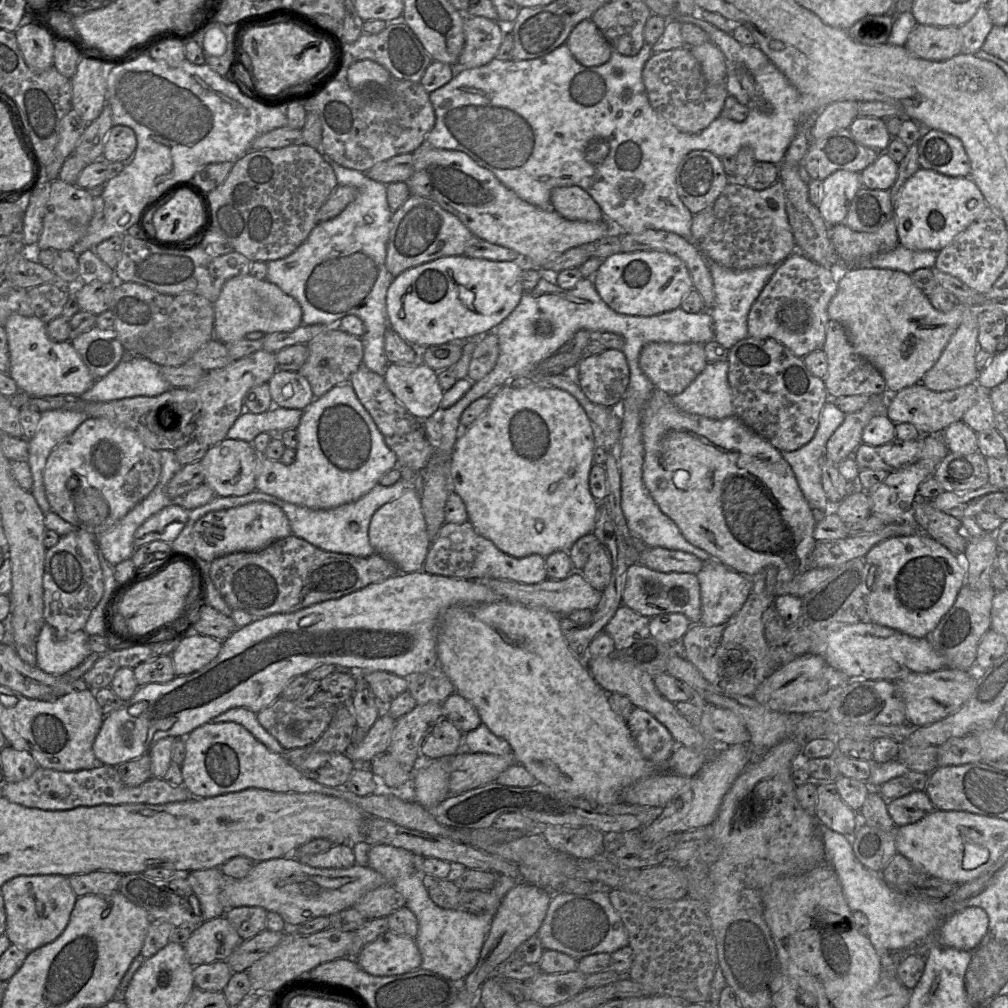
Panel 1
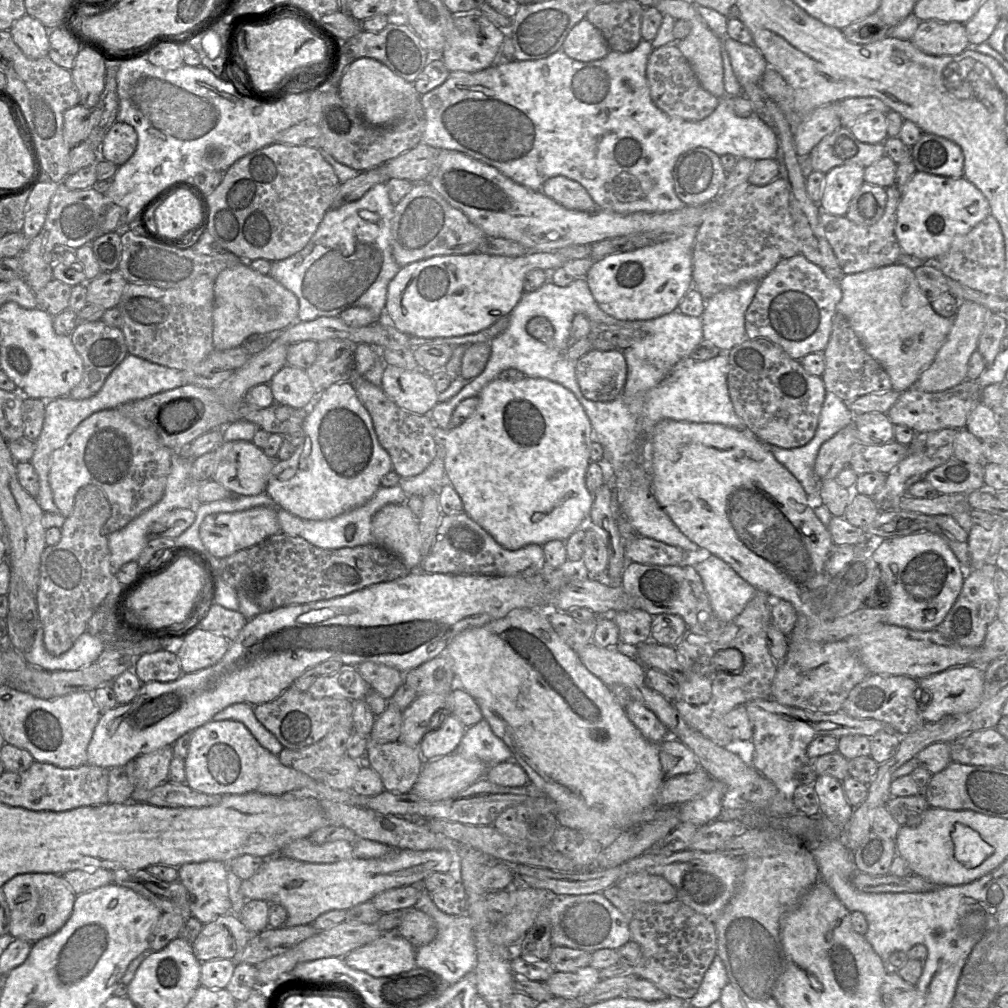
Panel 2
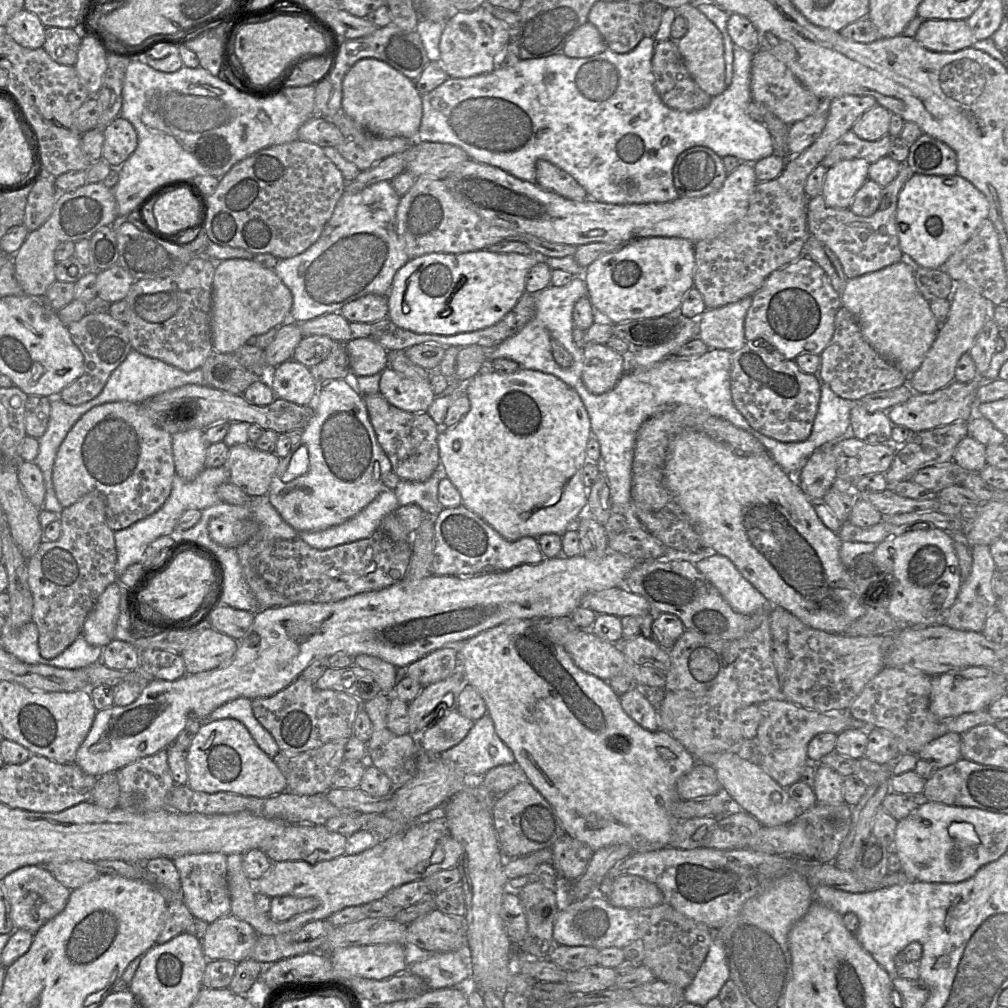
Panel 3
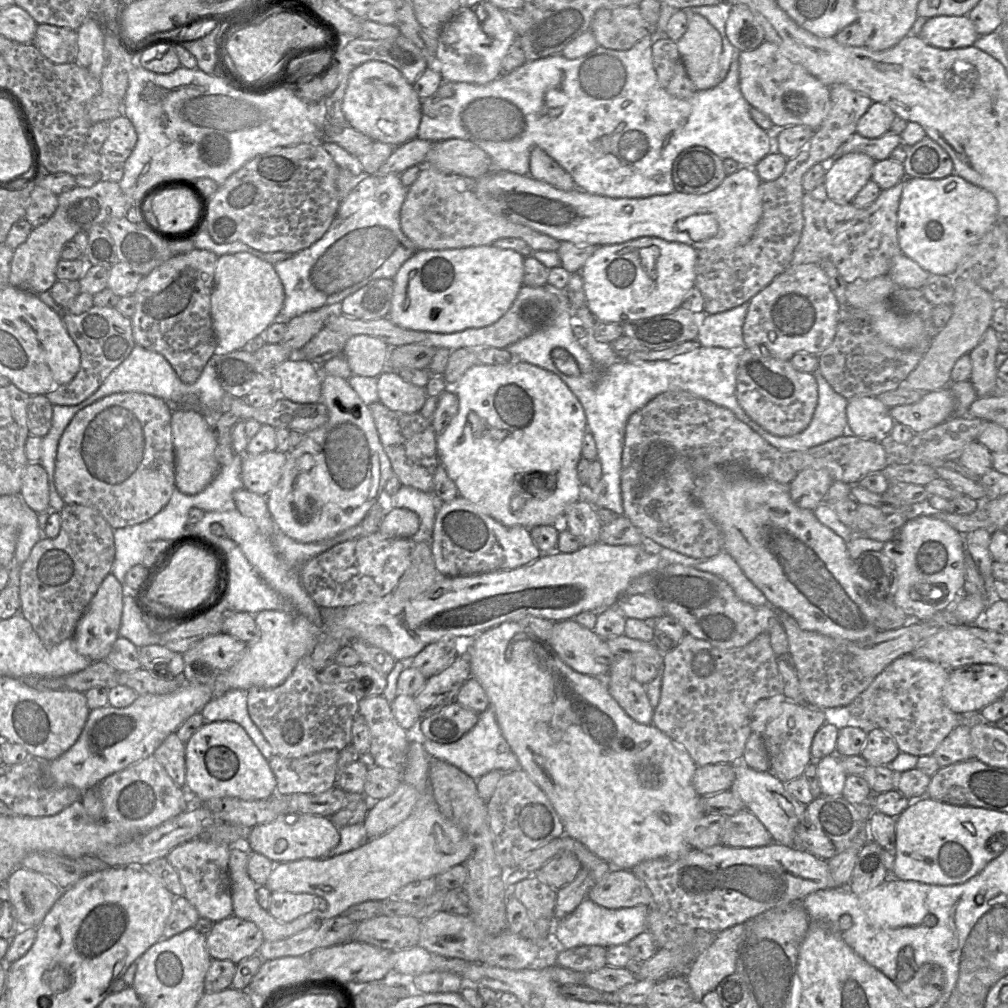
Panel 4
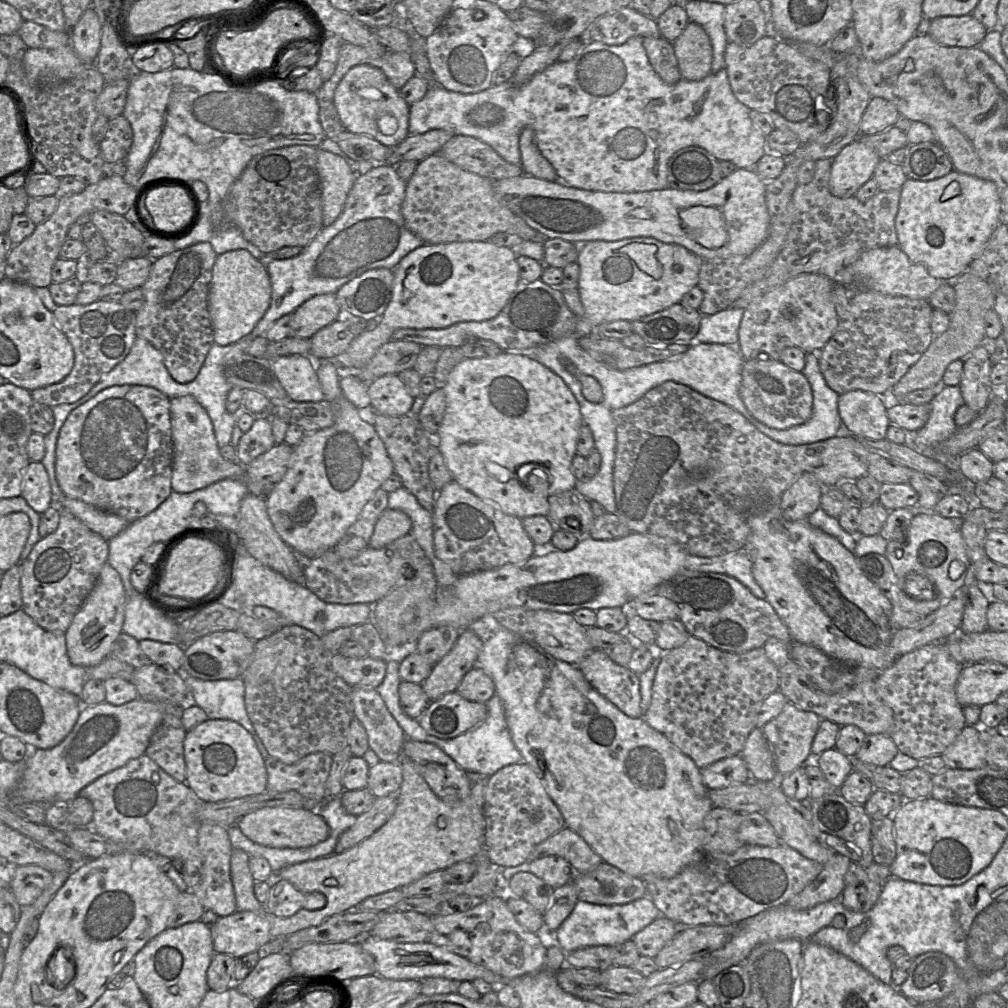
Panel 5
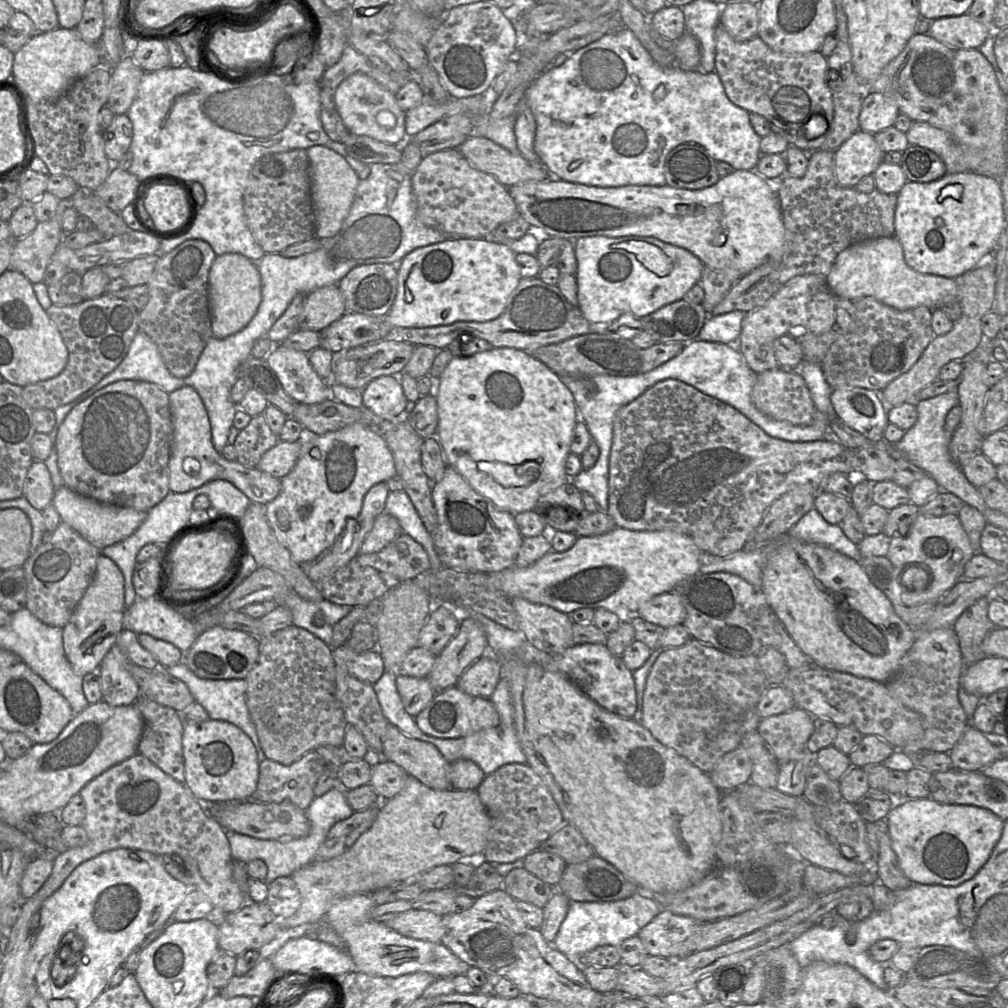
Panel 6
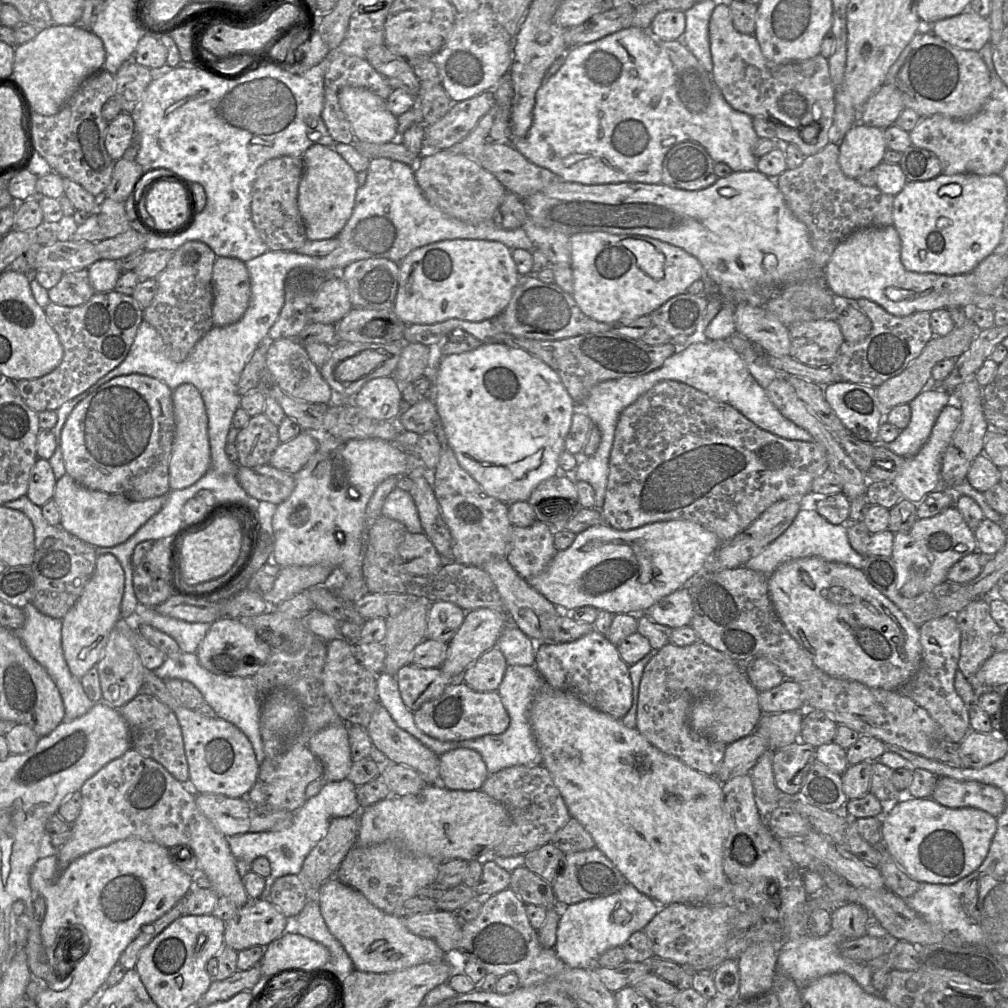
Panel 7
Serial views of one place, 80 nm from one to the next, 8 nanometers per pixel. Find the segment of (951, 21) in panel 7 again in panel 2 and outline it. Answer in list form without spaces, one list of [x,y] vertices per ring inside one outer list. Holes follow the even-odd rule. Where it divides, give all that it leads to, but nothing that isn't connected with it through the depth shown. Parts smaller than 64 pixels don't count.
[[[921,21],[910,39],[926,54],[956,55],[969,47],[965,25],[960,22]]]

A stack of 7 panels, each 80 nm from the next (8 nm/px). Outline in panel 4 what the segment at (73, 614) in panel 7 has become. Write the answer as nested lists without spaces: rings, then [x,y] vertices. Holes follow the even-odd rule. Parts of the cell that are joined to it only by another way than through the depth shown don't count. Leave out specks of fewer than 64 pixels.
[[[109,573],[100,584],[97,592],[77,623],[72,636],[76,644],[76,649],[80,654],[89,657],[93,662],[105,660],[115,640],[119,637],[125,595],[125,586],[112,573]]]

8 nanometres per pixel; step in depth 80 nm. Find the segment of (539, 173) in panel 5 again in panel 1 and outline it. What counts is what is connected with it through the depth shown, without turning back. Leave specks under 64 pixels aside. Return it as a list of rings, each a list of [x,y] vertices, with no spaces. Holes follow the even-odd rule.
[[[579,186],[552,189],[551,208],[571,221],[602,222],[605,220],[599,205]]]

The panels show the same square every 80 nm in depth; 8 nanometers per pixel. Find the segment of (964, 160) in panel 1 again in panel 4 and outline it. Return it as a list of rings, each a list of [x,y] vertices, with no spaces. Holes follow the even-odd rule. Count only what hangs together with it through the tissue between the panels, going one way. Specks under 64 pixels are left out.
[[[928,136],[909,148],[903,165],[906,178],[940,179],[954,173],[949,154]]]

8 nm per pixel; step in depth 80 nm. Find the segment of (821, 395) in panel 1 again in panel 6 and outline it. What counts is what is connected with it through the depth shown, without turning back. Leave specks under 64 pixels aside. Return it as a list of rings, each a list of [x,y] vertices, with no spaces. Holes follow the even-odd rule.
[[[779,367],[757,374],[752,401],[760,412],[774,420],[796,426],[808,426],[813,422],[815,406],[810,391],[802,375],[794,370]]]

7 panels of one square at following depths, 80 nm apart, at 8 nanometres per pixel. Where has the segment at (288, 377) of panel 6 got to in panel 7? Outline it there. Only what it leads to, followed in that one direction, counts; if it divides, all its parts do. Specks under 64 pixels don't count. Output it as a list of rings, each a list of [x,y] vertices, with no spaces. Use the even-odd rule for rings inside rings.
[[[282,338],[267,343],[266,367],[279,387],[294,399],[311,404],[327,404],[332,389],[322,377],[319,368],[310,359],[305,347],[295,338]]]

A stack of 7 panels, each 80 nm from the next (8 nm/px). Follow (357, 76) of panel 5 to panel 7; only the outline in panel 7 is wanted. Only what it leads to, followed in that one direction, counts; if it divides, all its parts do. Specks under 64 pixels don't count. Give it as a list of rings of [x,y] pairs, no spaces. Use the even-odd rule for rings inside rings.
[[[344,87],[339,92],[339,104],[351,125],[355,141],[384,144],[397,139],[398,119],[386,107],[386,101],[359,87]]]

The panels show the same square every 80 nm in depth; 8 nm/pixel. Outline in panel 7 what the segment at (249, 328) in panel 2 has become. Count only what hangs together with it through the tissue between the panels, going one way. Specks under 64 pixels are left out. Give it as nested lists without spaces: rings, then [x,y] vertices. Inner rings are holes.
[[[217,257],[213,267],[213,296],[215,326],[228,326],[242,318],[251,297],[245,262],[232,257]]]

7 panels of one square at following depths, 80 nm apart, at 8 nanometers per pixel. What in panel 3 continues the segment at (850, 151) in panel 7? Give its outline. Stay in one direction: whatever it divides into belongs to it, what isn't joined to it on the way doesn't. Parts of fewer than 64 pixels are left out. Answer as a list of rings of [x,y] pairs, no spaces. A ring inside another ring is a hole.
[[[857,158],[843,160],[827,168],[822,188],[825,203],[831,208],[846,209],[868,179],[870,163]]]

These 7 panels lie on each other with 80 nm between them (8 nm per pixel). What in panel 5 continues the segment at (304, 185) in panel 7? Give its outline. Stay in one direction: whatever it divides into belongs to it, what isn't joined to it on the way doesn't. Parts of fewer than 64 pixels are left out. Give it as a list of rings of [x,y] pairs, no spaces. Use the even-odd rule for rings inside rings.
[[[317,150],[323,226],[328,227],[340,216],[348,194],[357,178],[347,162],[331,152]]]

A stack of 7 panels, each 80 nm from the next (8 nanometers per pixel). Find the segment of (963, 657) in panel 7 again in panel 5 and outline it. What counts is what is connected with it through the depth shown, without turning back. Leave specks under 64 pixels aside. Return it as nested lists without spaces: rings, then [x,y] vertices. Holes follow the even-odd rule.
[[[973,577],[965,585],[967,604],[963,613],[959,633],[981,633],[988,630],[987,610],[991,602],[997,600],[991,596],[991,585],[979,583]]]

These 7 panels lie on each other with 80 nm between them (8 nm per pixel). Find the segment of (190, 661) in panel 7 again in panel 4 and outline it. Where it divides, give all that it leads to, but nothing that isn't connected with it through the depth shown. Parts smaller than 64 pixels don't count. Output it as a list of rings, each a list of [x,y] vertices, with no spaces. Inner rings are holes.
[[[232,689],[211,699],[202,708],[201,713],[206,722],[228,720],[240,724],[268,761],[275,755],[271,745],[249,715],[246,690]]]

